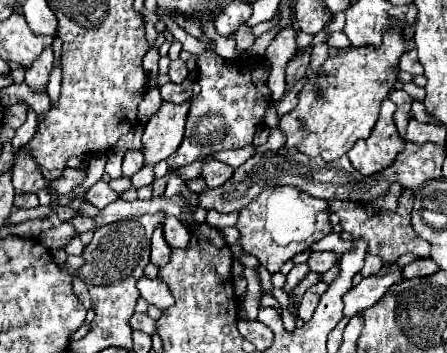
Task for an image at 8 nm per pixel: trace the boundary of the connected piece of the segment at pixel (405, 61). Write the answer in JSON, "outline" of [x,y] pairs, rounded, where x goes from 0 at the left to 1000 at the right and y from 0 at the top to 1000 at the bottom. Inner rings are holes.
{"outline":[[[928,142],[902,147],[902,159],[893,170],[893,193],[906,198],[906,204],[915,204],[915,210],[946,210],[946,187],[933,170],[933,147]]]}

